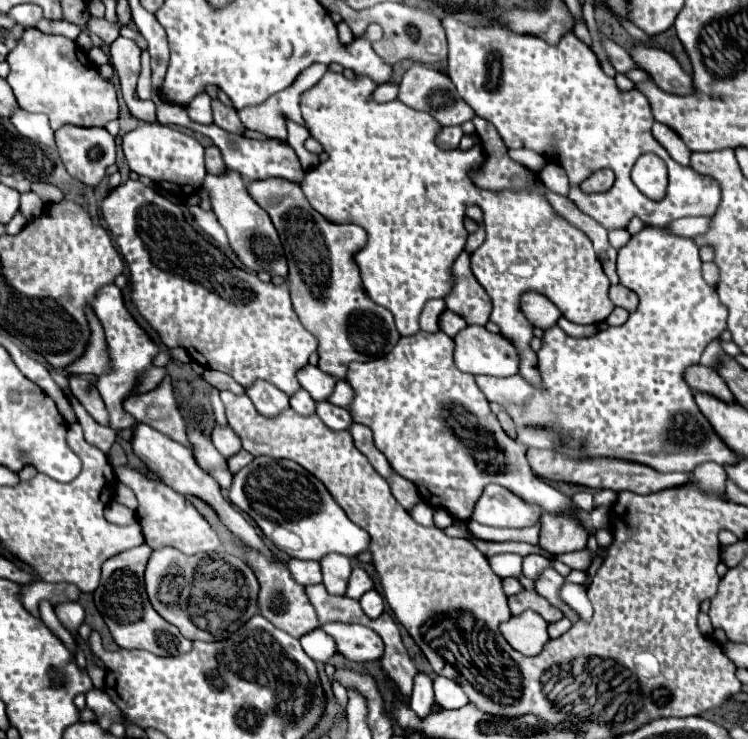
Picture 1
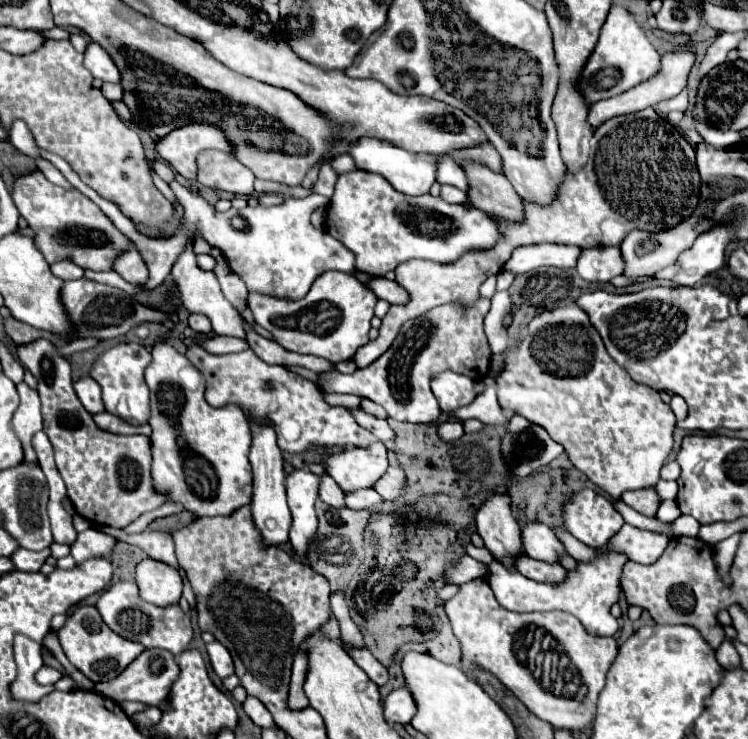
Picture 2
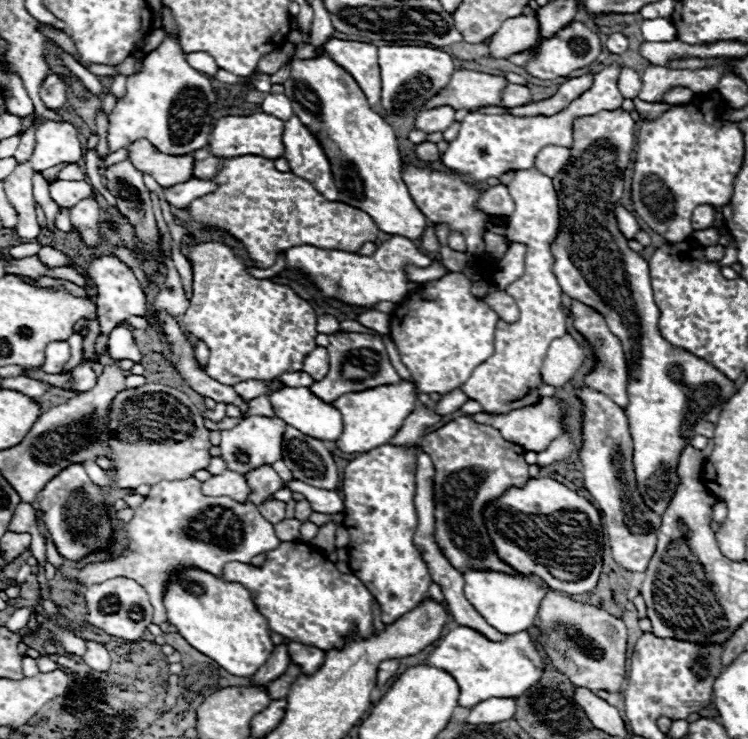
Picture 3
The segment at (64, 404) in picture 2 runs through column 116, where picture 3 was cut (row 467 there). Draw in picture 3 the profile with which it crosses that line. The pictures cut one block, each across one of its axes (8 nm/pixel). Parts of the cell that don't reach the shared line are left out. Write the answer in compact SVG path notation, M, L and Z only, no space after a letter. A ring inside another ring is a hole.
M468 416L456 418L448 424L444 424L442 428L438 428L436 432L426 434L420 440L420 446L426 454L432 456L432 464L434 464L434 516L436 516L436 540L442 546L442 552L446 554L446 558L450 560L450 564L460 570L462 574L470 568L474 570L494 570L494 572L514 572L508 564L504 564L498 556L496 550L486 534L484 522L482 522L482 508L486 502L498 498L500 494L504 494L510 486L524 486L530 478L528 474L528 464L524 462L524 448L508 442L500 436L500 432L492 426L474 422Z

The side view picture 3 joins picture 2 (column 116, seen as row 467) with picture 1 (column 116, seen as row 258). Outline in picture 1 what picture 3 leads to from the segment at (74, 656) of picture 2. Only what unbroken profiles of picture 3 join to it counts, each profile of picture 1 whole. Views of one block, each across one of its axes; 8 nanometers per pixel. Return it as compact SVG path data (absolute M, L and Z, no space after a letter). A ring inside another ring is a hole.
M142 544L138 548L120 552L102 564L100 586L94 592L94 600L98 600L98 612L102 614L114 642L120 648L142 648L156 656L186 654L192 650L192 642L184 638L176 626L162 620L160 614L148 602L144 590L144 568L150 554L152 548L148 544Z

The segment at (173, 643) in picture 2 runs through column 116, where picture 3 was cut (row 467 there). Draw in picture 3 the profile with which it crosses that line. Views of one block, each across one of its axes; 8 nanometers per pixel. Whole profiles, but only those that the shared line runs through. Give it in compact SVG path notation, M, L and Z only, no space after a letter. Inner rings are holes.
M578 388L576 396L582 402L582 446L578 450L578 458L582 462L584 488L592 494L604 516L604 528L610 538L614 560L624 570L644 572L656 550L656 532L662 524L662 516L650 510L638 492L628 416L624 408L594 388Z

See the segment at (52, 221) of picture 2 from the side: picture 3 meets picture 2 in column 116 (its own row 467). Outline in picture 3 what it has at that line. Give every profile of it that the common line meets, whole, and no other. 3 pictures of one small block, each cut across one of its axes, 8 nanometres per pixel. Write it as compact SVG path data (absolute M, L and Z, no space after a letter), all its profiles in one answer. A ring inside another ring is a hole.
M248 416L232 430L224 430L220 450L222 450L222 458L226 460L228 468L234 472L246 474L246 472L258 468L260 464L274 464L276 460L282 460L282 440L284 440L286 426L288 424L276 416L274 418Z

